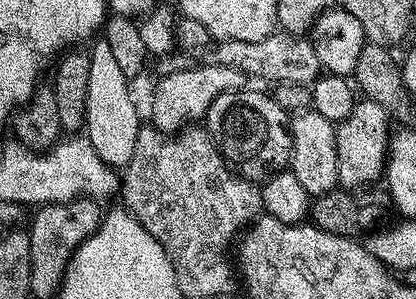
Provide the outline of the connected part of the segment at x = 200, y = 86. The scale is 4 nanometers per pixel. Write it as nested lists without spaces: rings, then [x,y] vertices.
[[[194,65],[191,69],[181,69],[167,77],[157,78],[158,86],[154,89],[154,106],[150,113],[154,128],[171,135],[180,129],[193,126],[205,118],[208,107],[221,93],[232,93],[247,88],[247,74],[241,73],[236,67],[220,67],[219,65]]]

